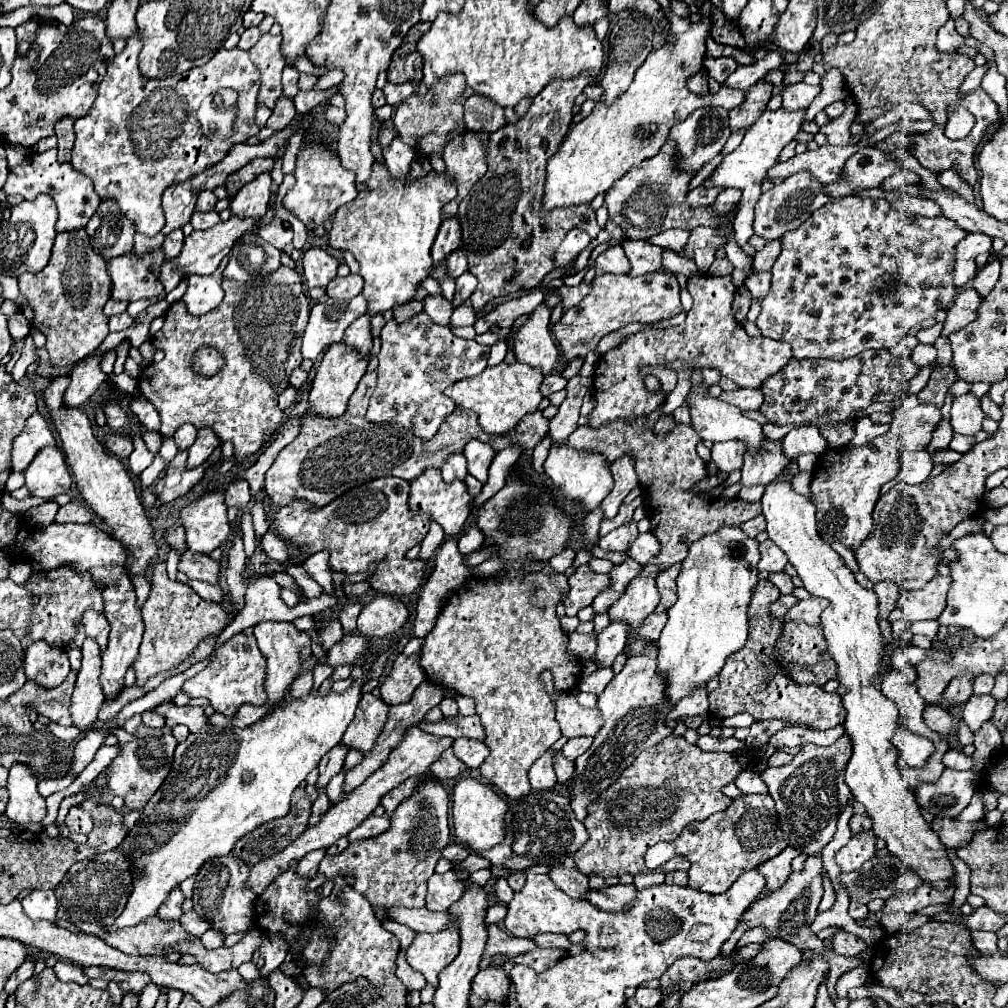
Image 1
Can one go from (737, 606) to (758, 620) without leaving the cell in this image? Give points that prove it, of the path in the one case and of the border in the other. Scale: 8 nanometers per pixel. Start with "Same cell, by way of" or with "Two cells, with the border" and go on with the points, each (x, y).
Two cells, with the border (718, 675), (723, 666), (725, 666), (726, 659), (732, 653), (742, 650), (743, 646), (747, 643), (749, 627), (747, 610), (760, 579)

